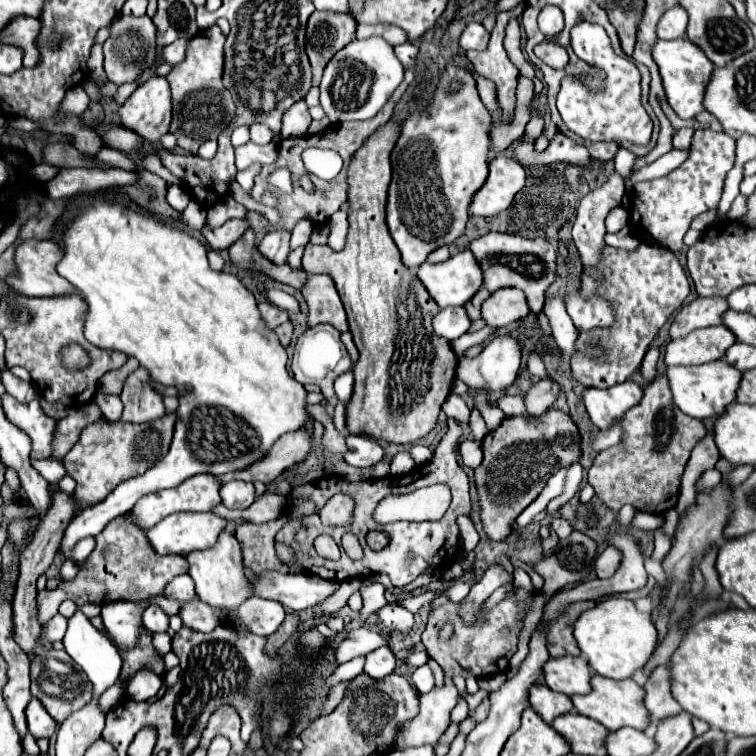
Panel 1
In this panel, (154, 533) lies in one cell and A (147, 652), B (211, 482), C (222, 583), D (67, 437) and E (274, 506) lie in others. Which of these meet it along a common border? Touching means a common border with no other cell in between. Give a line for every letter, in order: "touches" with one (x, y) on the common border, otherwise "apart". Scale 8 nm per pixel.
A: apart
B: touches (177, 512)
C: touches (208, 547)
D: apart
E: touches (222, 516)

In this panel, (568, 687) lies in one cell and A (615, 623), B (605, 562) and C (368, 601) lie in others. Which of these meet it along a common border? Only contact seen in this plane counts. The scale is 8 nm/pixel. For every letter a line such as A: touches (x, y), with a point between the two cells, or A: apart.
A: touches (587, 663)
B: apart
C: apart

